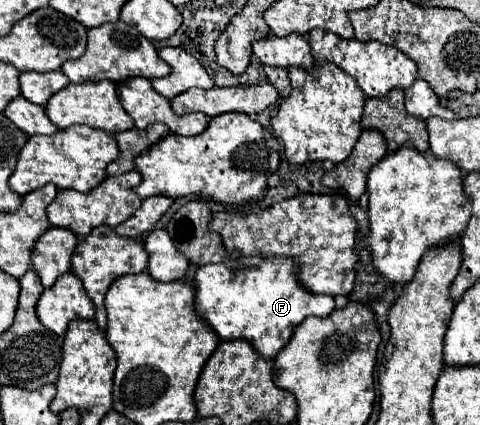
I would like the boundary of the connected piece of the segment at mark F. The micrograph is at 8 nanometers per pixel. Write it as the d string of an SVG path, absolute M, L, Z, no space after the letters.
M242 256L230 262L206 264L196 272L196 312L206 318L214 332L222 340L248 340L256 352L264 358L274 358L290 340L296 326L308 316L328 316L334 310L332 296L320 296L308 292L298 278L298 264L288 258L268 258L268 256Z

